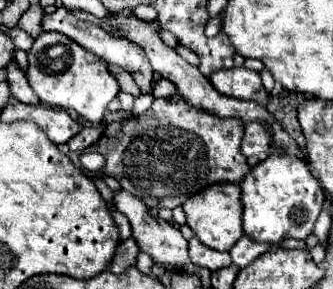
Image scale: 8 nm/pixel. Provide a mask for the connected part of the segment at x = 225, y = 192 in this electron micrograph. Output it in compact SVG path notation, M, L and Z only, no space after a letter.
M216 183L188 199L182 209L186 213L186 225L194 231L200 243L212 249L228 251L244 235L244 231L240 231L240 187L236 183Z

